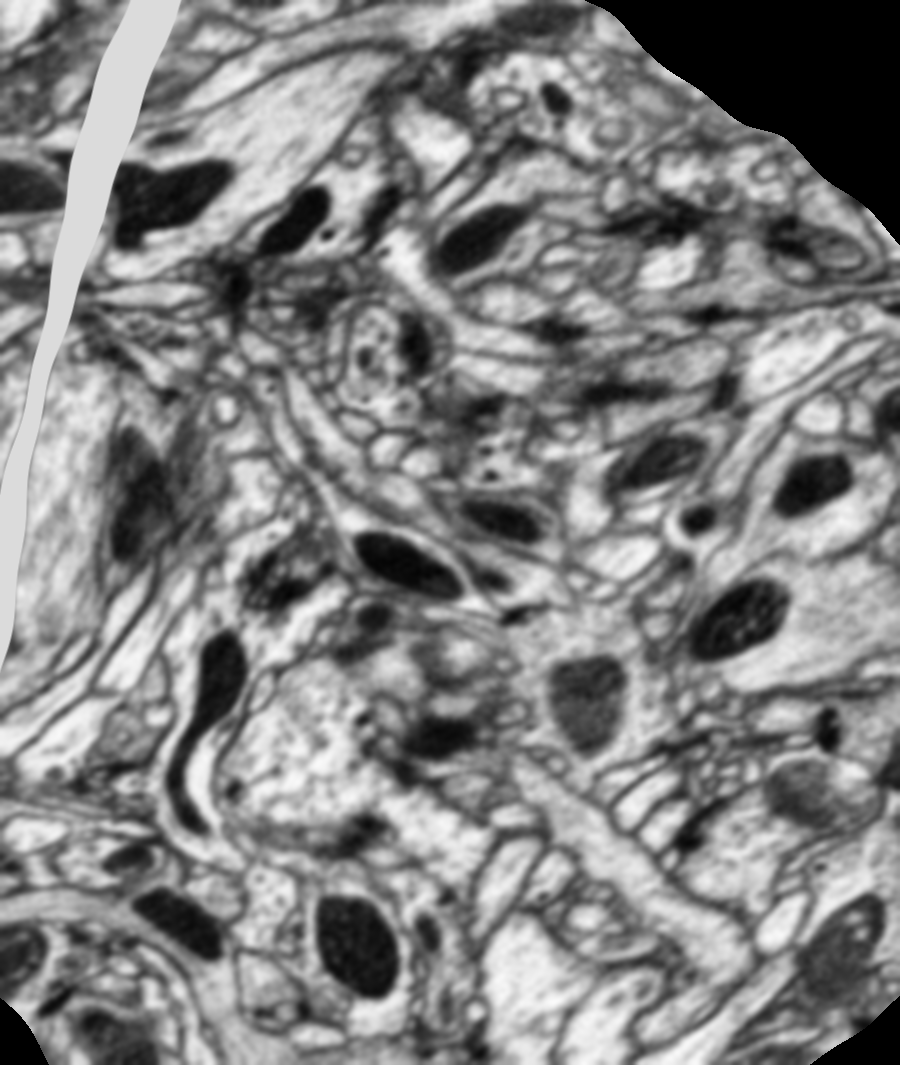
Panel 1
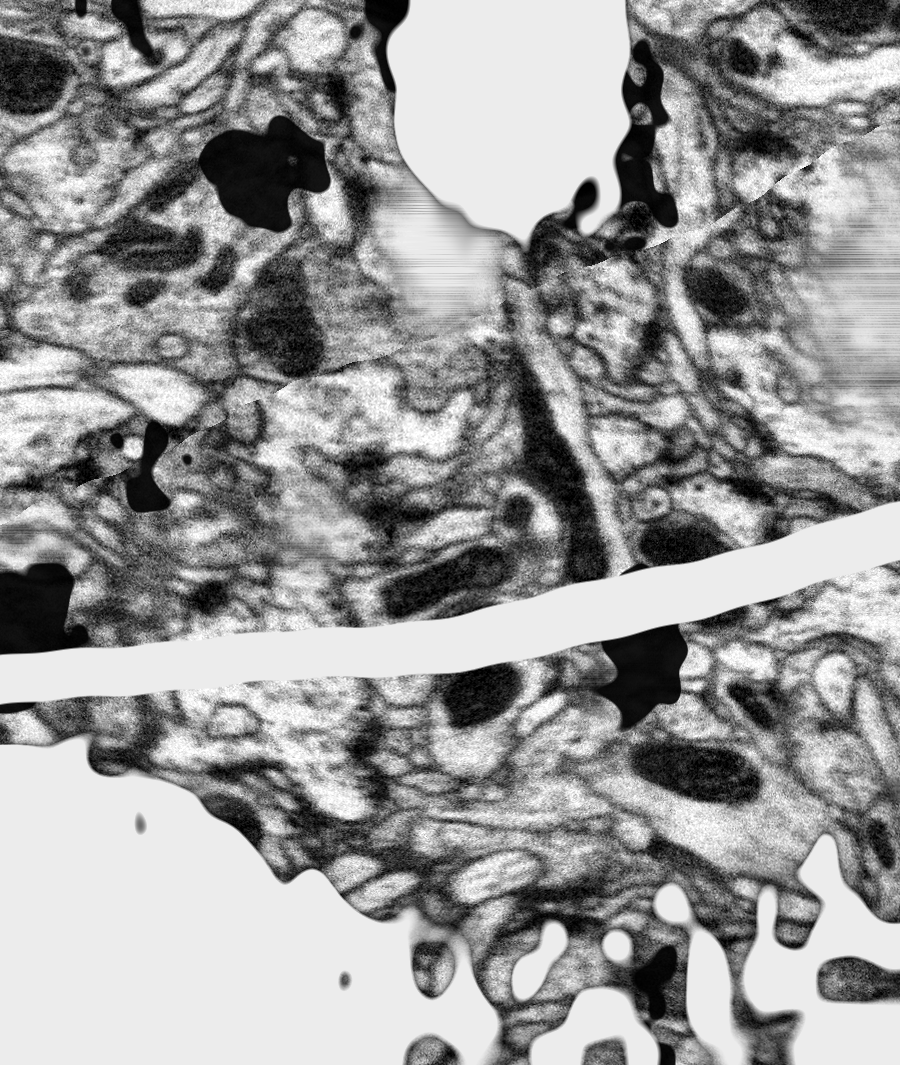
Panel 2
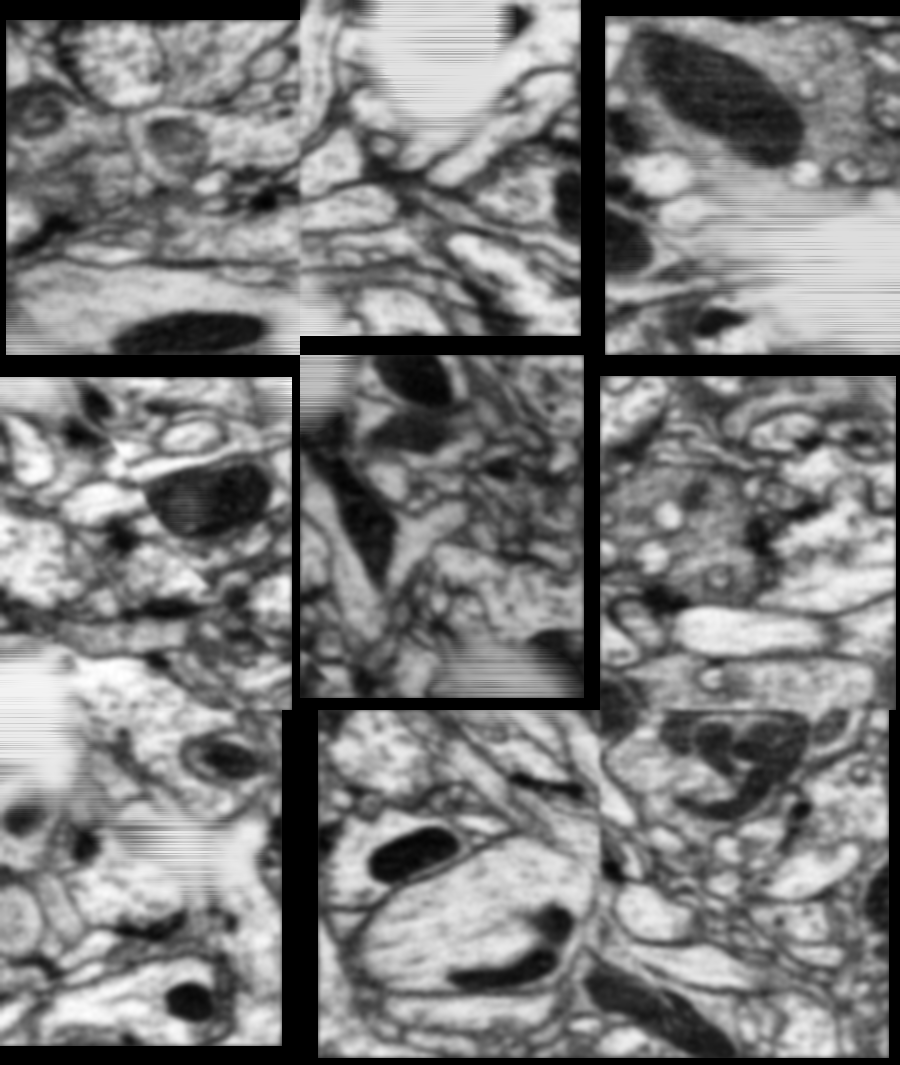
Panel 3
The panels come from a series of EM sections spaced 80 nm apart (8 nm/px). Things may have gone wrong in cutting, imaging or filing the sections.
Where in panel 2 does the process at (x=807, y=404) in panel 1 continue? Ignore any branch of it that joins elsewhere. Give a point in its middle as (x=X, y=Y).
(x=835, y=677)

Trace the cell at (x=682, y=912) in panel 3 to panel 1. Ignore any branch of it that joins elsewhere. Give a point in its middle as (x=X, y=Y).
(x=3, y=249)

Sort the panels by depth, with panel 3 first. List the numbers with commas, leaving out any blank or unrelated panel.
3, 2, 1

